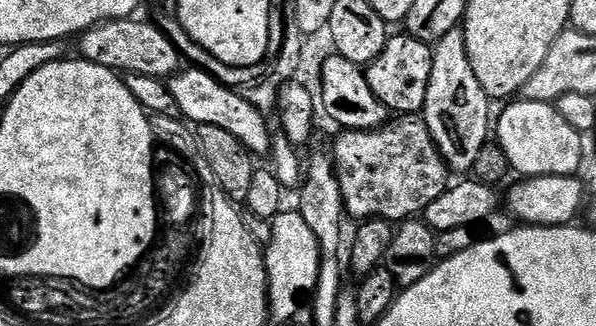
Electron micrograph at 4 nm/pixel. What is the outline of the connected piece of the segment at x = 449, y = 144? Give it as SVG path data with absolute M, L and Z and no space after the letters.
M458 26L448 31L433 49L431 79L427 86L421 118L425 121L428 132L450 171L455 174L467 174L472 171L483 146L489 142L493 104L491 97L480 85L479 78L475 77L475 70L467 57L462 27Z

